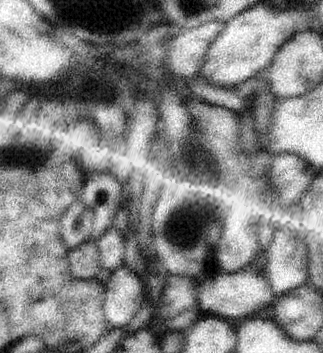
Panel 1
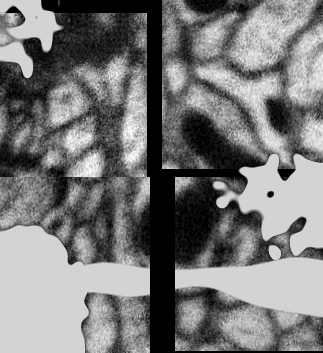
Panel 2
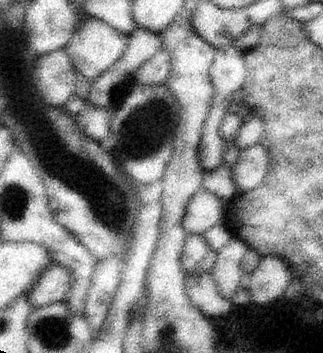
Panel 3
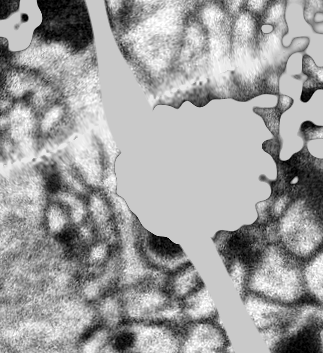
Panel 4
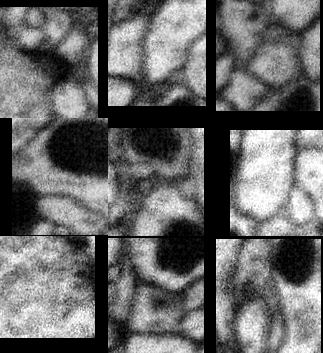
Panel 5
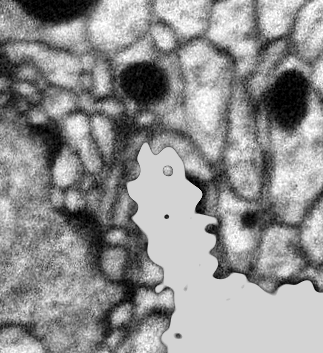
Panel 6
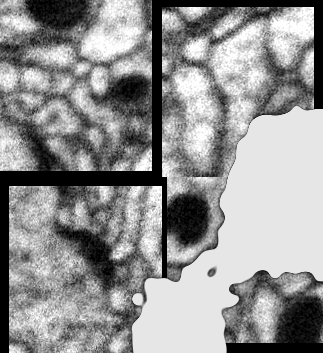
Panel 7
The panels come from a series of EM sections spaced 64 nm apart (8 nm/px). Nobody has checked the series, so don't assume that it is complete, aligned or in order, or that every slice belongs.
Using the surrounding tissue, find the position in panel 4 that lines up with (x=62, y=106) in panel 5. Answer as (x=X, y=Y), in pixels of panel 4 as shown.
(x=53, y=198)

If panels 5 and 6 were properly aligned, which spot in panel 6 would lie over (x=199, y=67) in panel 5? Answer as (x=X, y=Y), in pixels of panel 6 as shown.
(x=302, y=34)

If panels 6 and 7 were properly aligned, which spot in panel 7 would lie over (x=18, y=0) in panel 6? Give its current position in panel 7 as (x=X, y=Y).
(x=20, y=7)

